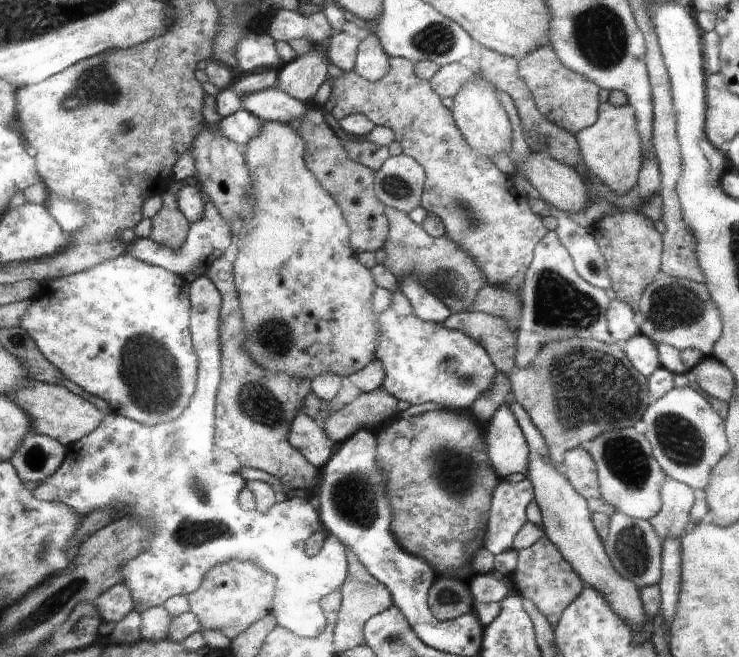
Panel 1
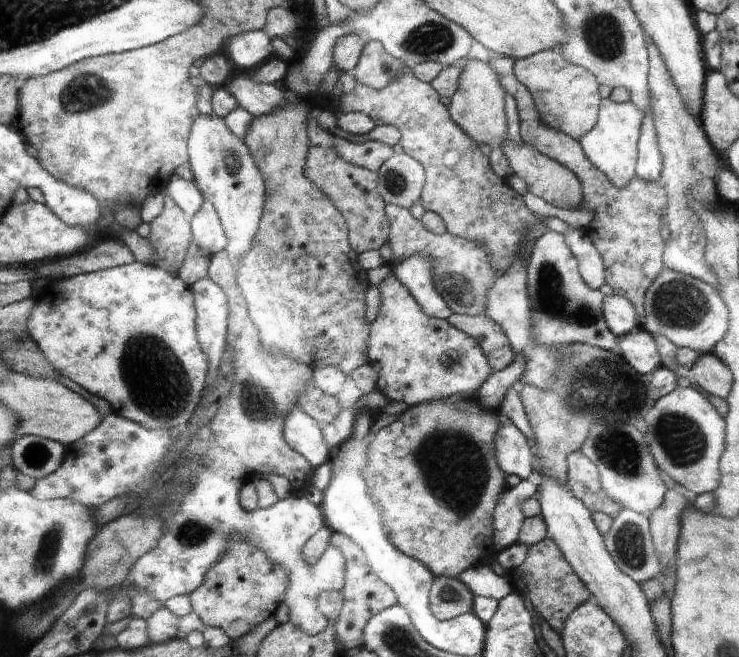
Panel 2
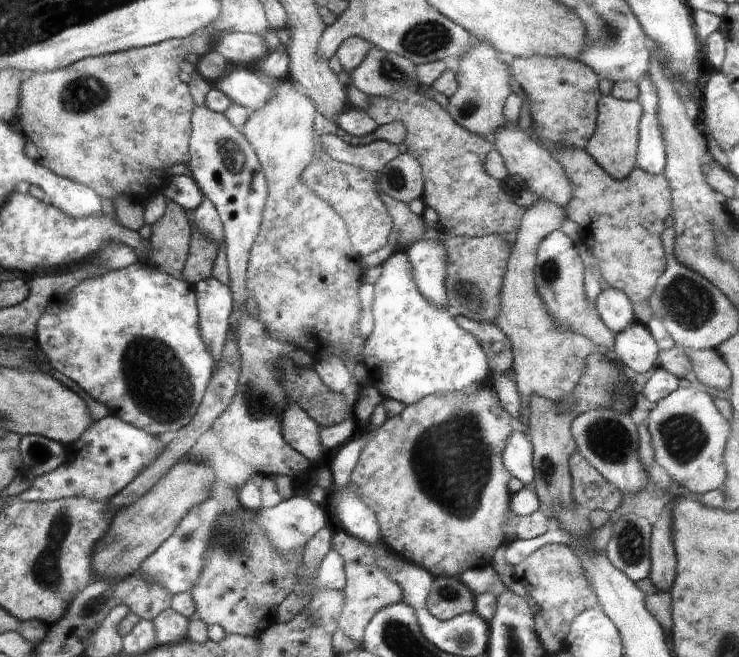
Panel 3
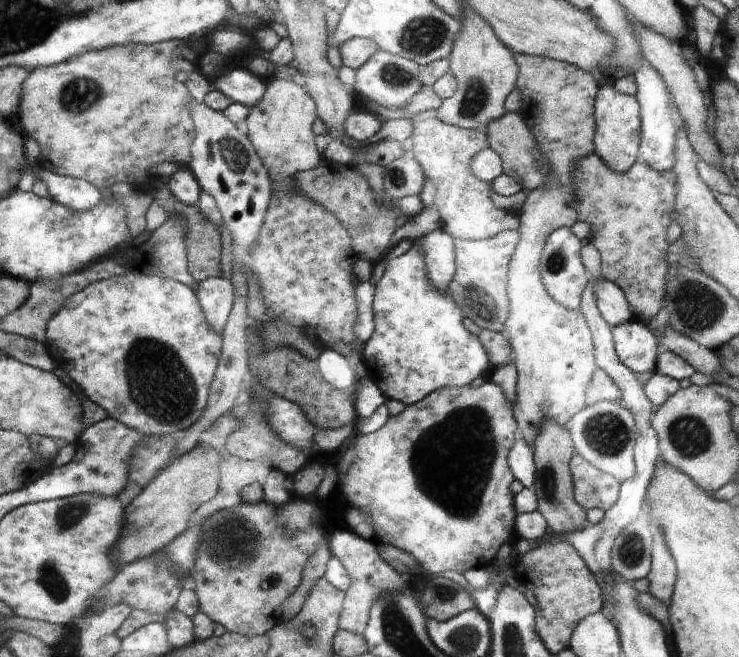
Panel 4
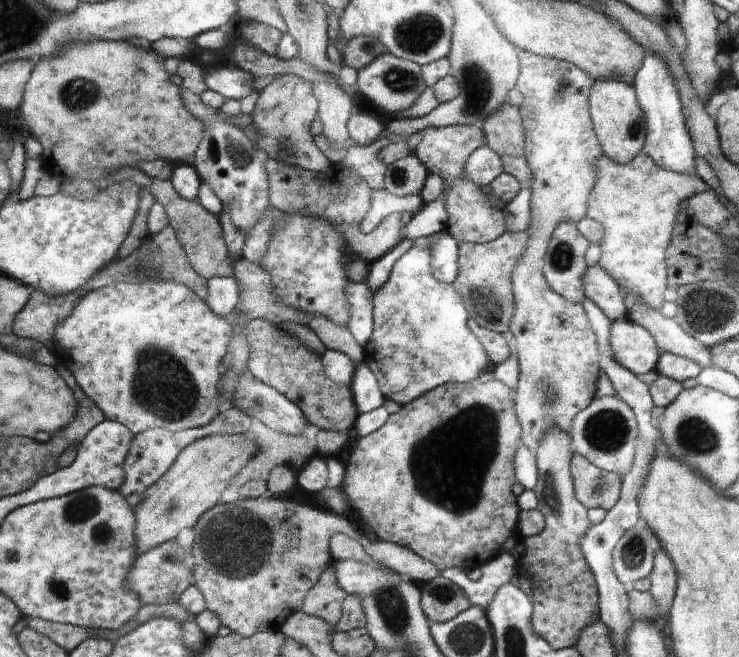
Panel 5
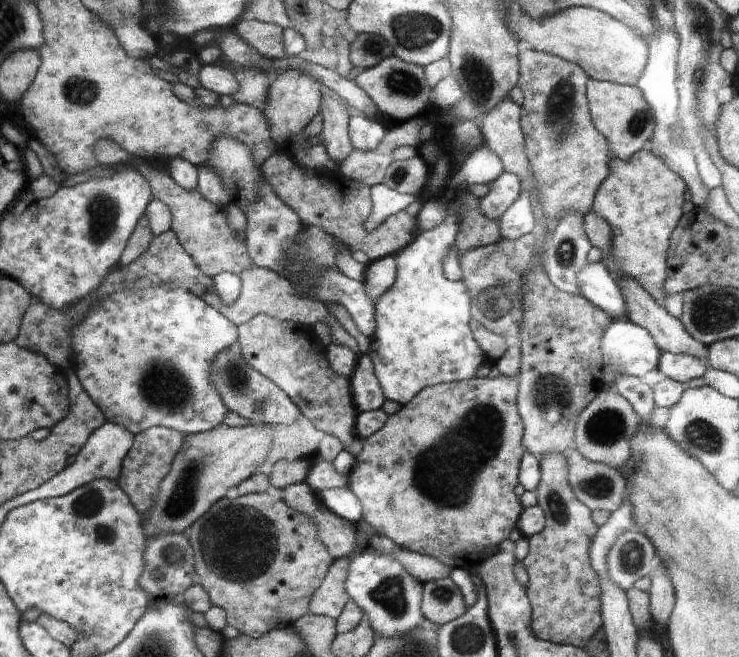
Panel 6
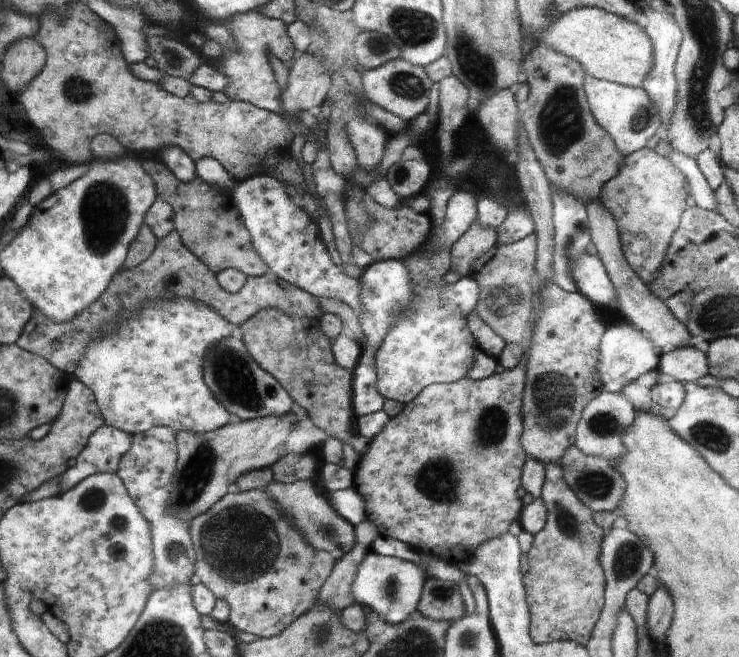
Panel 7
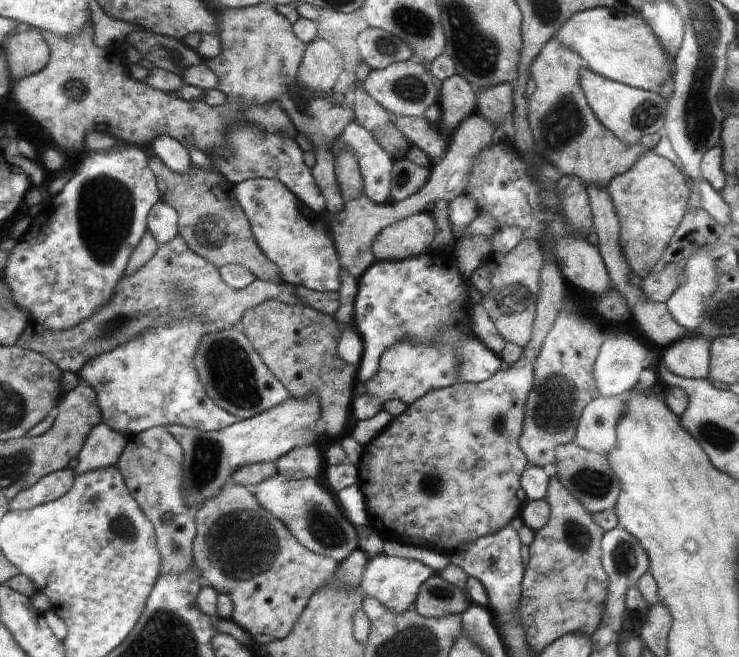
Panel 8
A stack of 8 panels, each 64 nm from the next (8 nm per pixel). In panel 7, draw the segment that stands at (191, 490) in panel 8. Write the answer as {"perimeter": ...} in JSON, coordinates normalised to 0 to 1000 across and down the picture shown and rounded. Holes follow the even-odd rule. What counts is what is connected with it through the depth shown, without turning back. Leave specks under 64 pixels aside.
{"perimeter":[[[399,627],[384,633],[357,633],[322,645],[299,648],[295,654],[265,659],[260,654],[238,654],[242,703],[237,732],[233,734],[231,769],[227,781],[248,782],[249,791],[261,791],[280,779],[298,758],[307,752],[307,741],[327,721],[365,711],[376,700],[376,688],[384,682],[387,664],[403,645]]]}

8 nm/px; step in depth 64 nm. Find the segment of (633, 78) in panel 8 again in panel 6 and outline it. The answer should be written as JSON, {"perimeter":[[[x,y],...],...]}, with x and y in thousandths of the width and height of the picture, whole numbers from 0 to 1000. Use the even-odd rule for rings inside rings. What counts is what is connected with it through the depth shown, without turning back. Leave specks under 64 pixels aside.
{"perimeter":[[[694,8],[687,32],[690,43],[696,46],[696,52],[701,55],[704,62],[712,64],[723,76],[739,79],[739,82],[747,82],[769,91],[769,94],[782,97],[794,108],[798,120],[809,123],[828,123],[858,131],[865,123],[866,113],[876,105],[877,87],[881,85],[880,67],[876,59],[861,52],[861,46],[855,40],[847,40],[844,33],[828,27],[828,23],[798,11],[774,9],[774,12],[763,12],[752,21],[736,24],[736,27],[720,27],[720,24],[709,21],[702,9]]]}

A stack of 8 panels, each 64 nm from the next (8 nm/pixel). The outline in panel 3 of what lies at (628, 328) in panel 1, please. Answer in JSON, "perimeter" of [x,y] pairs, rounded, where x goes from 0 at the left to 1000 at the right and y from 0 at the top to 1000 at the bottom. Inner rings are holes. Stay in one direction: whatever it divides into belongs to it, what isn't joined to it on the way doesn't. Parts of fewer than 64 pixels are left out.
{"perimeter":[[[824,437],[808,451],[806,472],[817,496],[831,508],[847,502],[855,492],[862,490],[854,455],[842,441]]]}

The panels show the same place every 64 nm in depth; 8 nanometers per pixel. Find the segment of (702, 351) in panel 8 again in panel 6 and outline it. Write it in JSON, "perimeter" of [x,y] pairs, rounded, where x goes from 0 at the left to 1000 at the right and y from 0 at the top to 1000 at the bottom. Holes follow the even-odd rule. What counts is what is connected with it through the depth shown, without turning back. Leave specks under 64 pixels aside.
{"perimeter":[[[894,537],[889,562],[905,577],[930,586],[934,578],[953,572],[959,560],[954,545],[923,537]]]}

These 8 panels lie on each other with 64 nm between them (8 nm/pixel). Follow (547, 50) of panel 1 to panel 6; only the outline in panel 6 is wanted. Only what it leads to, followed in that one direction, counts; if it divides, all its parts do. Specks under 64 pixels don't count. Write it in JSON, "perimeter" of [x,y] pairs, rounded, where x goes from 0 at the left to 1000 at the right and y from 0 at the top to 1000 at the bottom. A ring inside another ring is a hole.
{"perimeter":[[[704,62],[702,72],[702,131],[709,140],[706,157],[705,196],[709,202],[710,236],[716,244],[717,263],[723,282],[728,283],[736,329],[739,329],[739,365],[724,367],[723,387],[717,405],[706,417],[704,447],[706,447],[706,502],[702,524],[705,533],[705,556],[701,568],[702,603],[700,604],[704,636],[708,638],[710,658],[708,679],[712,688],[724,693],[729,700],[736,691],[766,693],[777,683],[778,648],[783,630],[805,609],[816,594],[816,508],[801,484],[801,466],[790,452],[771,451],[755,441],[737,416],[736,402],[740,373],[752,344],[752,332],[763,320],[782,320],[793,326],[804,317],[801,304],[809,286],[825,265],[823,242],[828,237],[823,225],[823,213],[806,198],[801,186],[798,157],[794,151],[794,126],[798,116],[789,102],[777,94],[769,94],[755,85],[739,82],[720,75],[712,64]]]}

